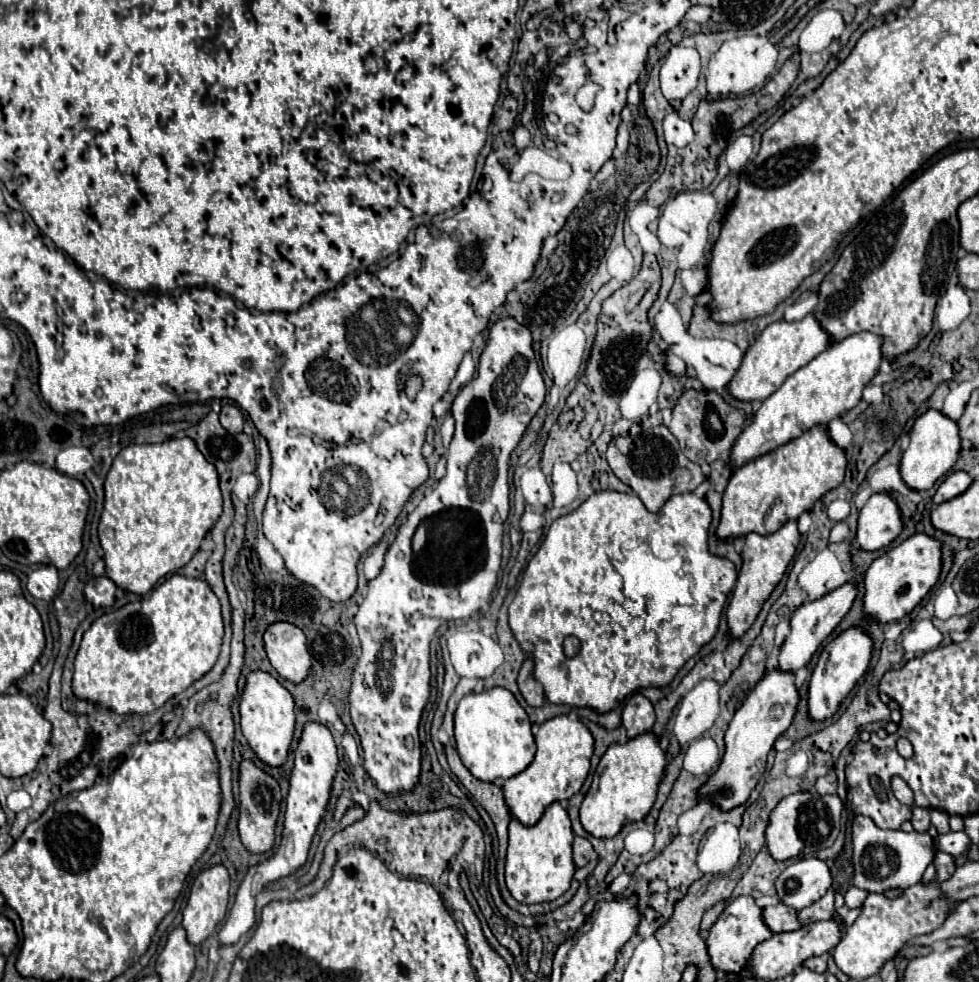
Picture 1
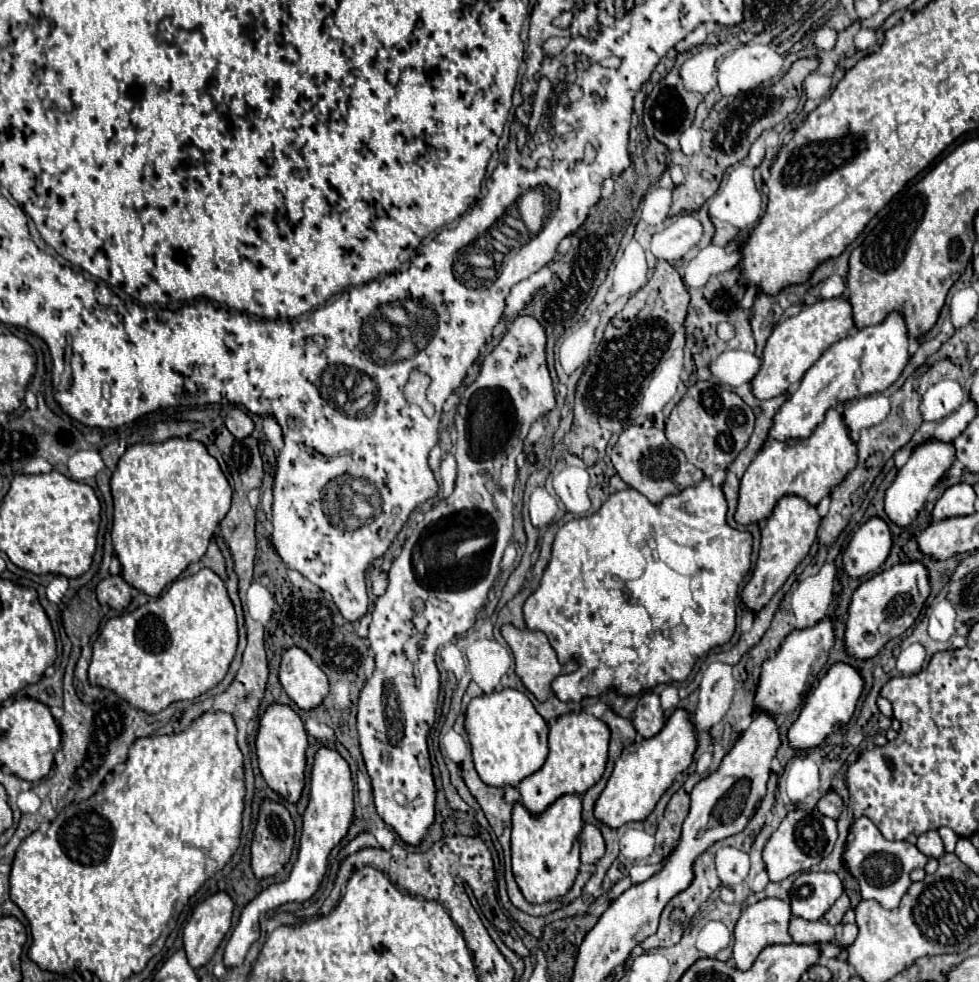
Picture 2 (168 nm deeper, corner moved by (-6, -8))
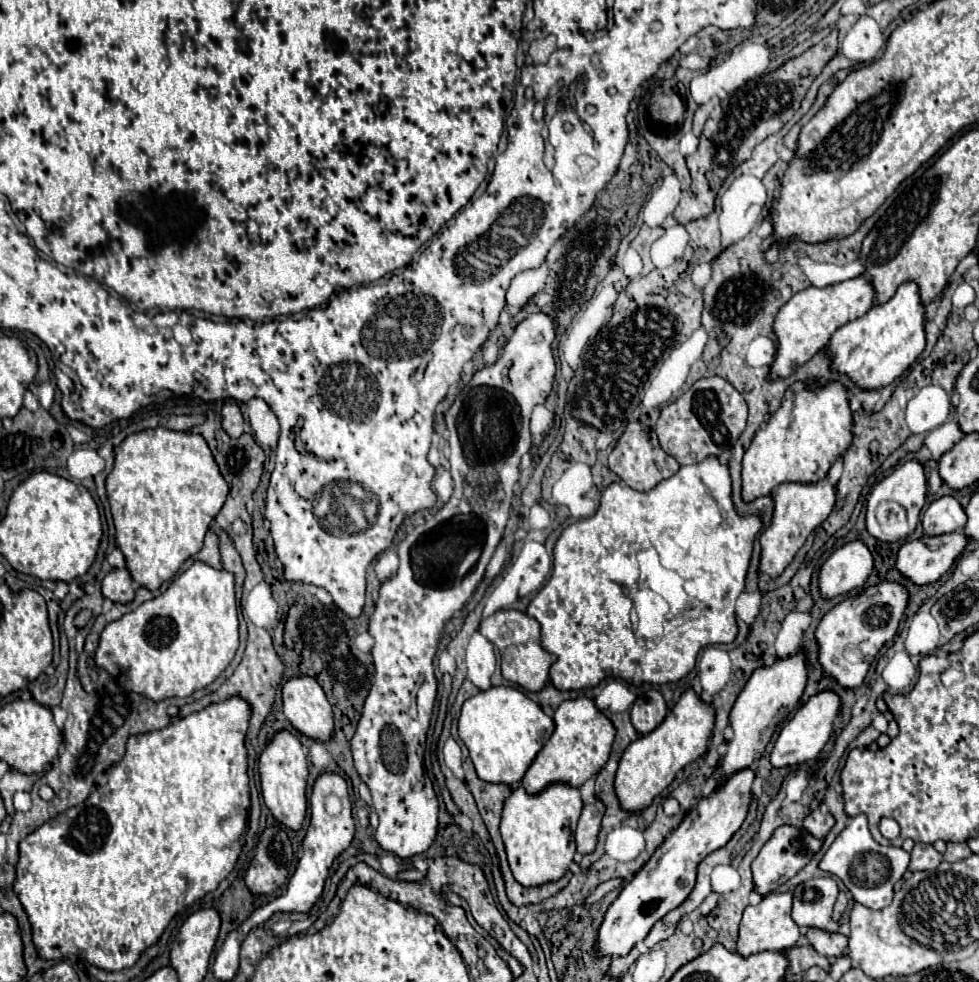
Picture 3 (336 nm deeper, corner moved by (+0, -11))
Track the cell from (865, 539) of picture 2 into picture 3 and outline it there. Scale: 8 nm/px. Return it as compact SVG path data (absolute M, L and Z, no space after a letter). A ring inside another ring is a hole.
M861 540L837 548L819 570L821 598L831 600L861 588L873 570L873 556Z

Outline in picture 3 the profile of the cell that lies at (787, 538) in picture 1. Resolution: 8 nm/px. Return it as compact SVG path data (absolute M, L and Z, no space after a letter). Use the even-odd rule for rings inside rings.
M823 478L819 482L783 482L773 490L775 514L771 526L761 534L761 572L779 576L793 560L795 552L805 544L807 536L827 520L835 506L835 486Z

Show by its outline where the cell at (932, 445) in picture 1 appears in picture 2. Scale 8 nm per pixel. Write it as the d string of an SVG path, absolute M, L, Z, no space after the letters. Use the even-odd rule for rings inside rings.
M927 441L921 443L919 447L915 447L913 455L909 457L909 461L905 463L903 469L899 469L895 481L891 483L891 487L885 493L885 513L889 517L889 521L907 527L917 513L923 509L929 491L933 489L933 485L949 471L949 467L955 463L955 447L953 443L943 443L943 441Z

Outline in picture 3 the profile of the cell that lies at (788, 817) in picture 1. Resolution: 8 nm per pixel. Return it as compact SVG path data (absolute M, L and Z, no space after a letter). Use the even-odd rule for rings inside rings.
M779 826L775 830L775 834L771 836L771 840L761 848L759 856L751 864L755 890L761 896L767 896L773 890L777 890L781 884L785 884L789 878L793 878L813 858L813 854L821 848L821 844L823 844L821 840L811 840L811 836L807 836L807 832L803 832L803 828Z

